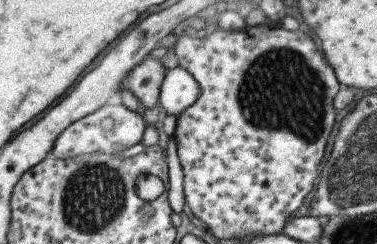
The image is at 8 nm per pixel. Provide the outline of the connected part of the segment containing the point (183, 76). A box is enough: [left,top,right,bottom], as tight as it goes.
[158,68,200,118]

